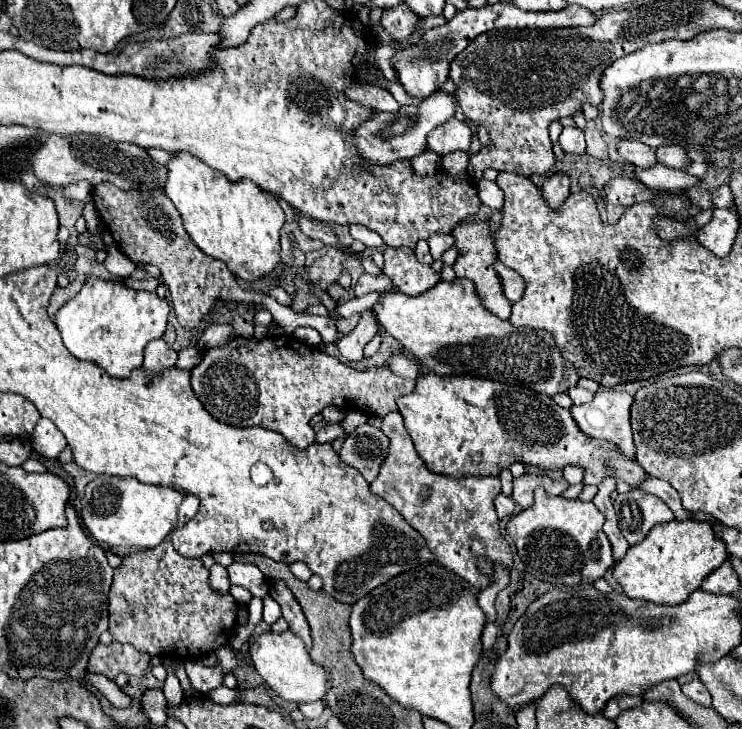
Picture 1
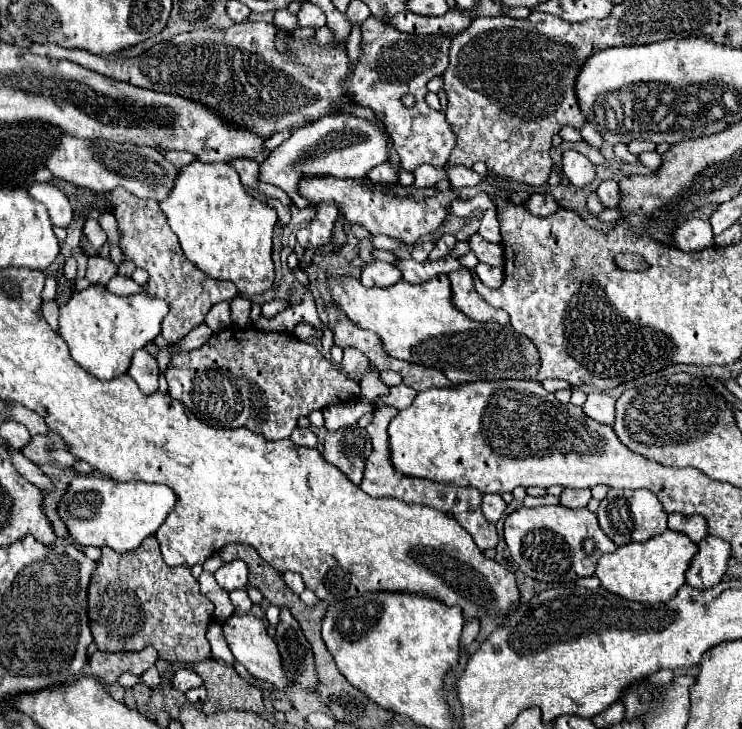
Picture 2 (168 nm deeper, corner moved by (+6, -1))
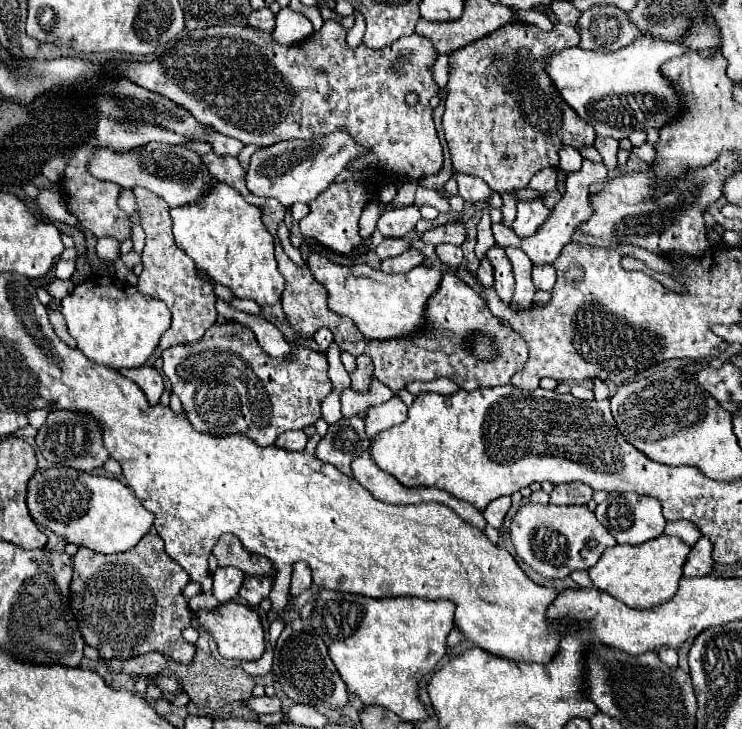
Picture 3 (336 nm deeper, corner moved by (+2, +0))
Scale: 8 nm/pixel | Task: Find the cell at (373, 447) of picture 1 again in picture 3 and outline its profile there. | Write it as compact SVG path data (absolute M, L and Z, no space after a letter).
M360 417L341 418L338 423L328 427L328 433L316 447L316 457L320 461L332 463L336 469L350 477L350 463L370 447L368 441L370 439Z

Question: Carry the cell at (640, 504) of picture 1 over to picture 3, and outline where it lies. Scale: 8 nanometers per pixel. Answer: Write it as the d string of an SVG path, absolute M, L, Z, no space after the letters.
M610 493L610 497L606 501L602 501L596 507L596 517L598 521L616 537L618 543L622 545L640 545L644 541L656 539L662 535L664 527L666 527L666 519L662 515L662 507L658 503L658 499L654 497L640 497L636 493L626 493L626 495L618 495L618 493Z

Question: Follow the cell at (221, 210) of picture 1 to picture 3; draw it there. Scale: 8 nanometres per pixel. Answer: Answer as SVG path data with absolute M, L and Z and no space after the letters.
M216 181L210 195L198 203L170 211L174 221L176 245L202 269L212 281L226 285L238 299L252 299L260 307L280 301L286 281L274 259L272 235L260 219L258 207L252 207L226 183Z

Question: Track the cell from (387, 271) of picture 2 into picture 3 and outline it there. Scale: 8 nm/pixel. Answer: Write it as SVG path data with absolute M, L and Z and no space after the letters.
M410 249L398 257L390 257L390 259L384 259L382 261L382 267L380 271L384 273L408 273L412 267L420 265L424 261L422 253L418 249Z

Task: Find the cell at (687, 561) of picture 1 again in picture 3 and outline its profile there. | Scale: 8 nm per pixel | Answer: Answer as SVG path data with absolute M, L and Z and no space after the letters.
M666 535L640 545L614 545L608 547L606 553L602 553L592 569L588 569L588 575L594 587L598 587L600 591L606 591L608 595L624 601L634 609L650 609L668 601L676 593L678 581L682 577L682 565L688 553L690 547L684 541Z

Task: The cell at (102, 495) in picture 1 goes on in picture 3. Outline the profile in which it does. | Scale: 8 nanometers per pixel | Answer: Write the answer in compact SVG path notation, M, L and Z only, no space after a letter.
M40 467L30 477L26 505L40 529L50 529L66 543L88 547L96 553L124 553L152 527L154 515L134 497L132 489L104 475L82 473L66 467Z

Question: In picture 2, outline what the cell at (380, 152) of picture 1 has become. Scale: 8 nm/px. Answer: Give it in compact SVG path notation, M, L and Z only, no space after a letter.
M350 114L322 116L322 120L298 128L270 154L266 162L260 164L260 180L282 188L292 198L294 206L304 208L308 202L298 194L298 182L302 176L332 174L336 178L362 178L374 166L390 158L388 138L390 136L386 132L386 124L382 124L382 116L376 116L376 120L364 120Z

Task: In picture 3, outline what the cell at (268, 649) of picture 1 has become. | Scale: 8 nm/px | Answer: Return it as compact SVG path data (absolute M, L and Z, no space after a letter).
M226 601L226 603L218 603L218 607L214 607L214 609L196 611L194 617L198 621L198 627L214 637L222 657L240 659L240 661L256 661L258 657L262 657L262 653L266 649L264 629L262 629L260 615L252 607L236 603L236 601Z

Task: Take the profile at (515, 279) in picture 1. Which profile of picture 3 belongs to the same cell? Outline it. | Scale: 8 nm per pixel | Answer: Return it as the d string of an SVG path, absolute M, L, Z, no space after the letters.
M482 259L482 261L480 261L480 267L478 267L478 271L476 271L476 277L478 277L478 281L480 281L484 287L492 287L494 275L492 275L492 265L490 265L488 259Z

